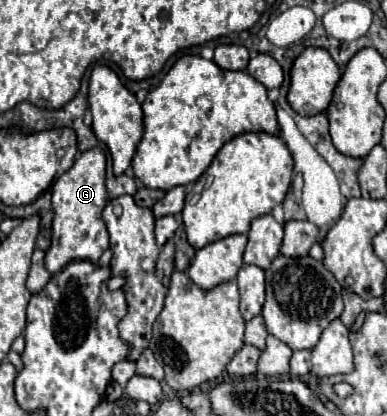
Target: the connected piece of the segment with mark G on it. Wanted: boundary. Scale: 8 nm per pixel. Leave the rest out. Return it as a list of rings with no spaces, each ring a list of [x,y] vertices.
[[[94,146],[74,160],[72,168],[66,170],[50,188],[52,192],[52,238],[46,250],[44,262],[50,272],[60,272],[68,260],[98,260],[108,248],[108,230],[102,220],[102,210],[108,202],[106,194],[106,154],[100,146]]]

